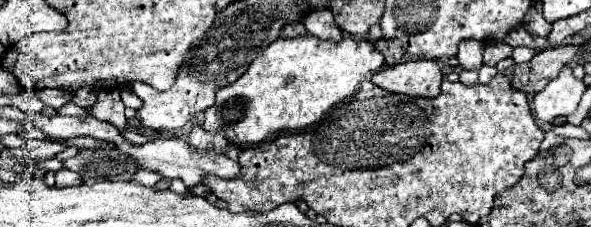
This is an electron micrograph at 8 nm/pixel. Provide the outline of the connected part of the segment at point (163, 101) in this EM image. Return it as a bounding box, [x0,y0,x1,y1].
[131,78,217,130]

